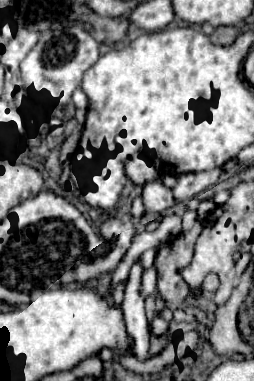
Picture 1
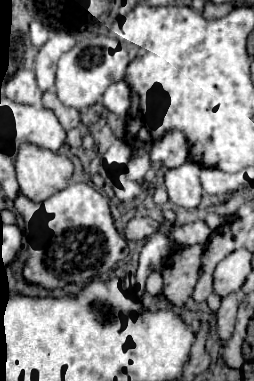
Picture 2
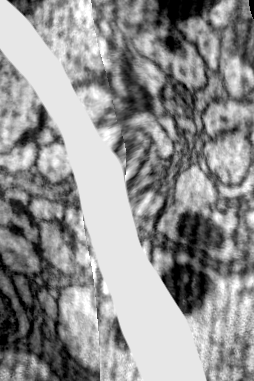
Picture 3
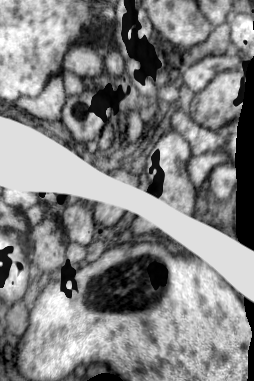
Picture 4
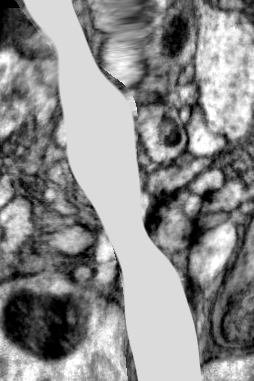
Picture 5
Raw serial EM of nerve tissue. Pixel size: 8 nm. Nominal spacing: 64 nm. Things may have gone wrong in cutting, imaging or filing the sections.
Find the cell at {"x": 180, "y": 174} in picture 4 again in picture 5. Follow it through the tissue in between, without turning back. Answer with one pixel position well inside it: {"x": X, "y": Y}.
{"x": 15, "y": 218}

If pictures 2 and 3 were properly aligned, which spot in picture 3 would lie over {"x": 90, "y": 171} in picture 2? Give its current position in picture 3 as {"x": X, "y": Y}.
{"x": 191, "y": 152}

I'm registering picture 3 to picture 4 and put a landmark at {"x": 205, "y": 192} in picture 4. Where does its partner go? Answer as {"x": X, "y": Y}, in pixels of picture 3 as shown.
{"x": 235, "y": 226}

